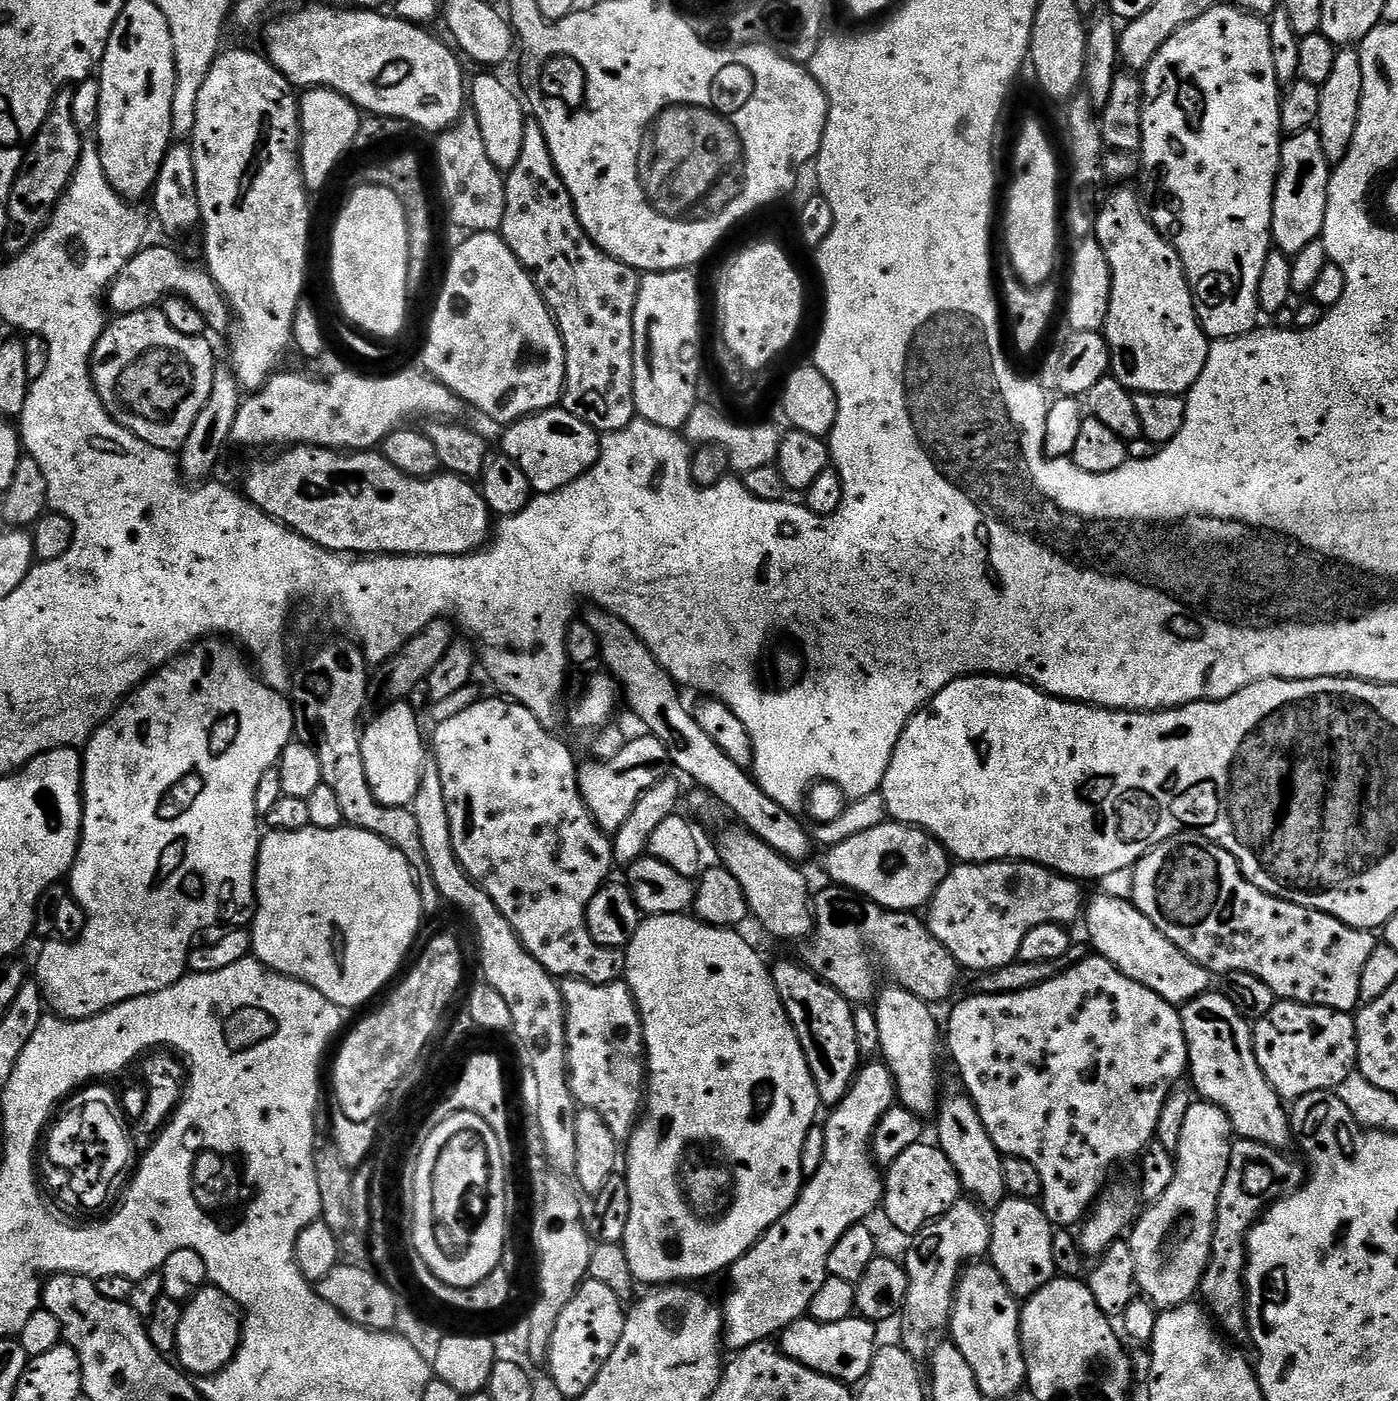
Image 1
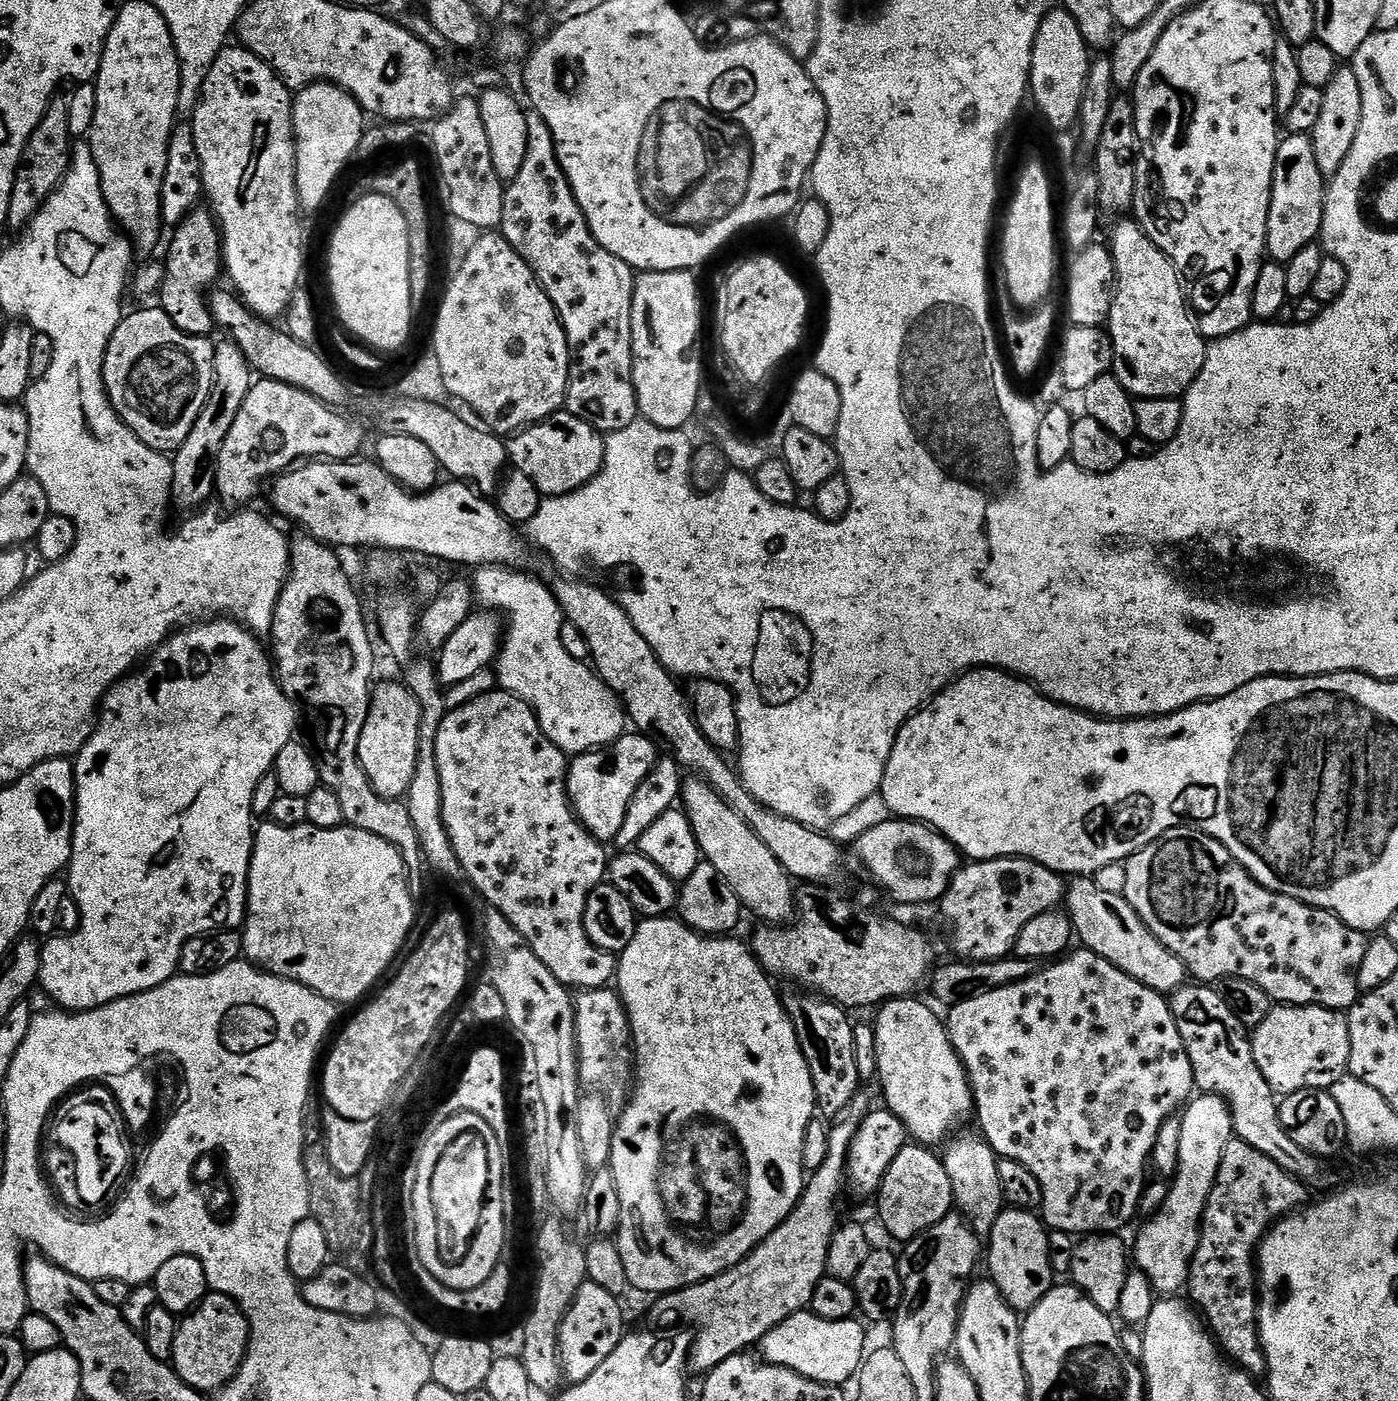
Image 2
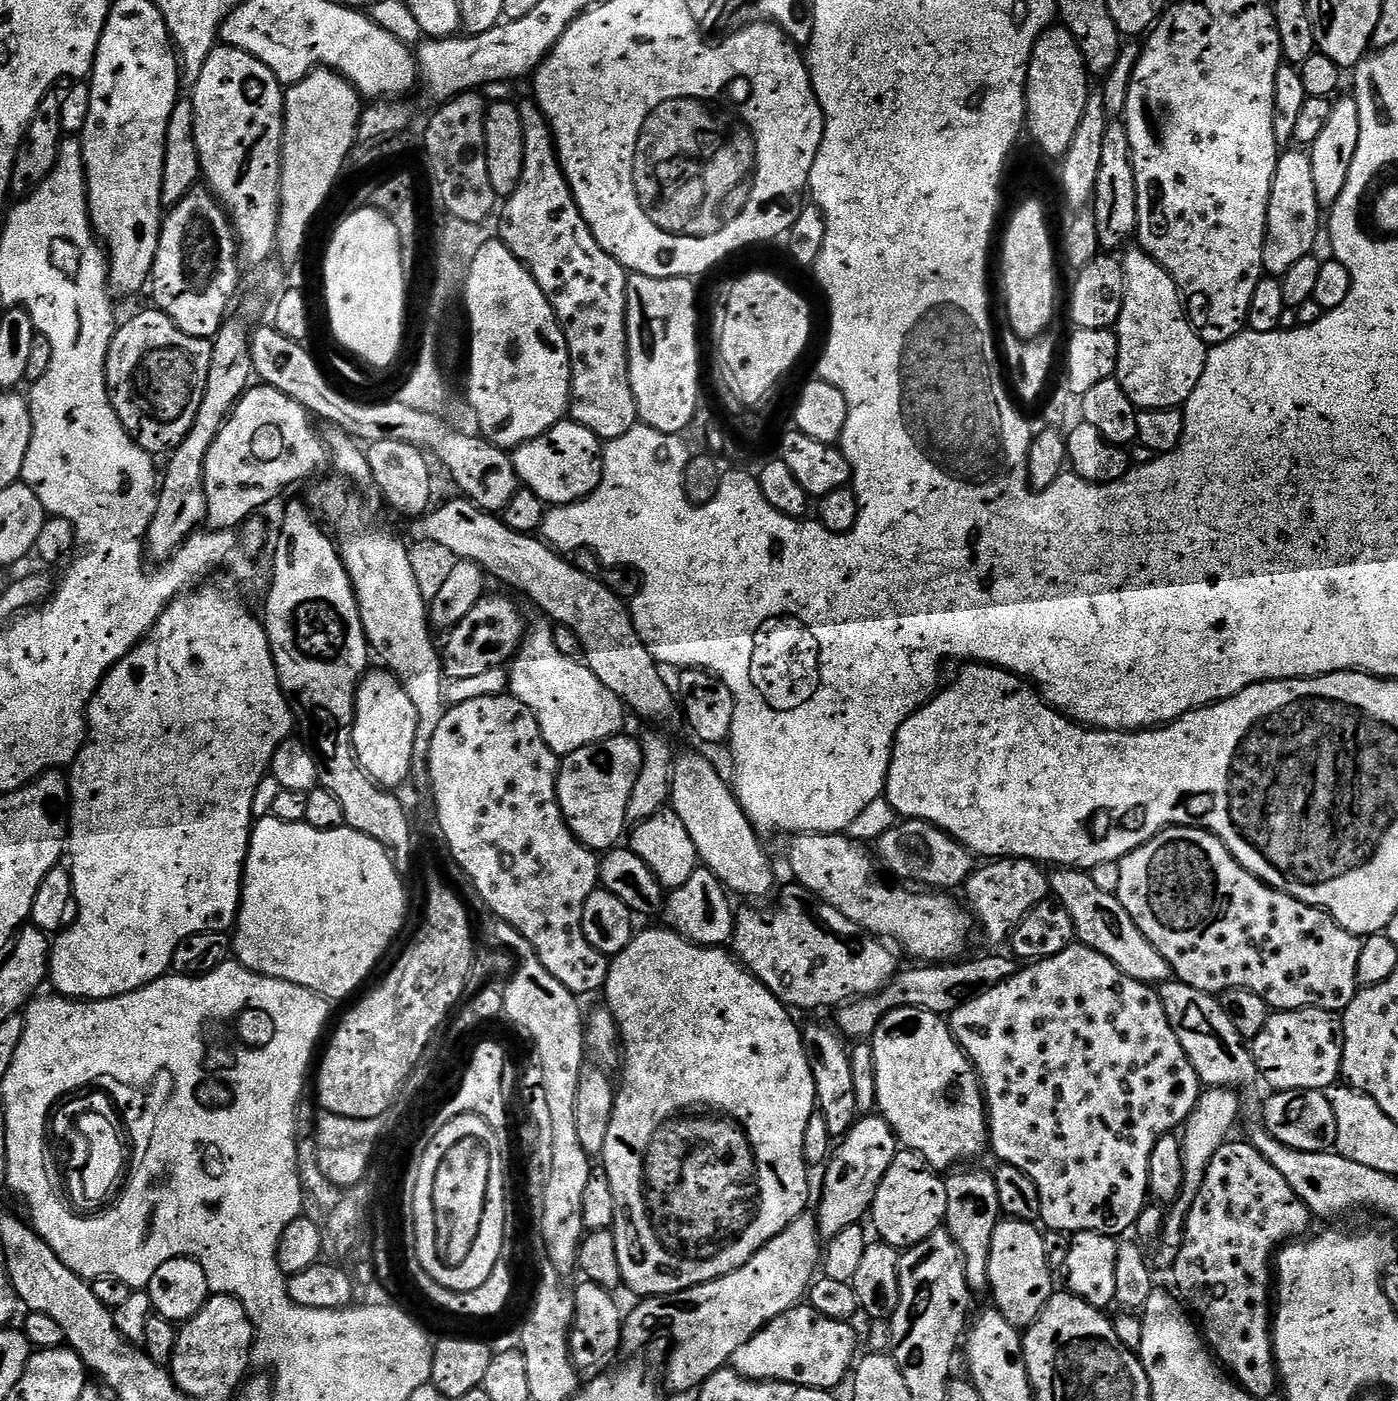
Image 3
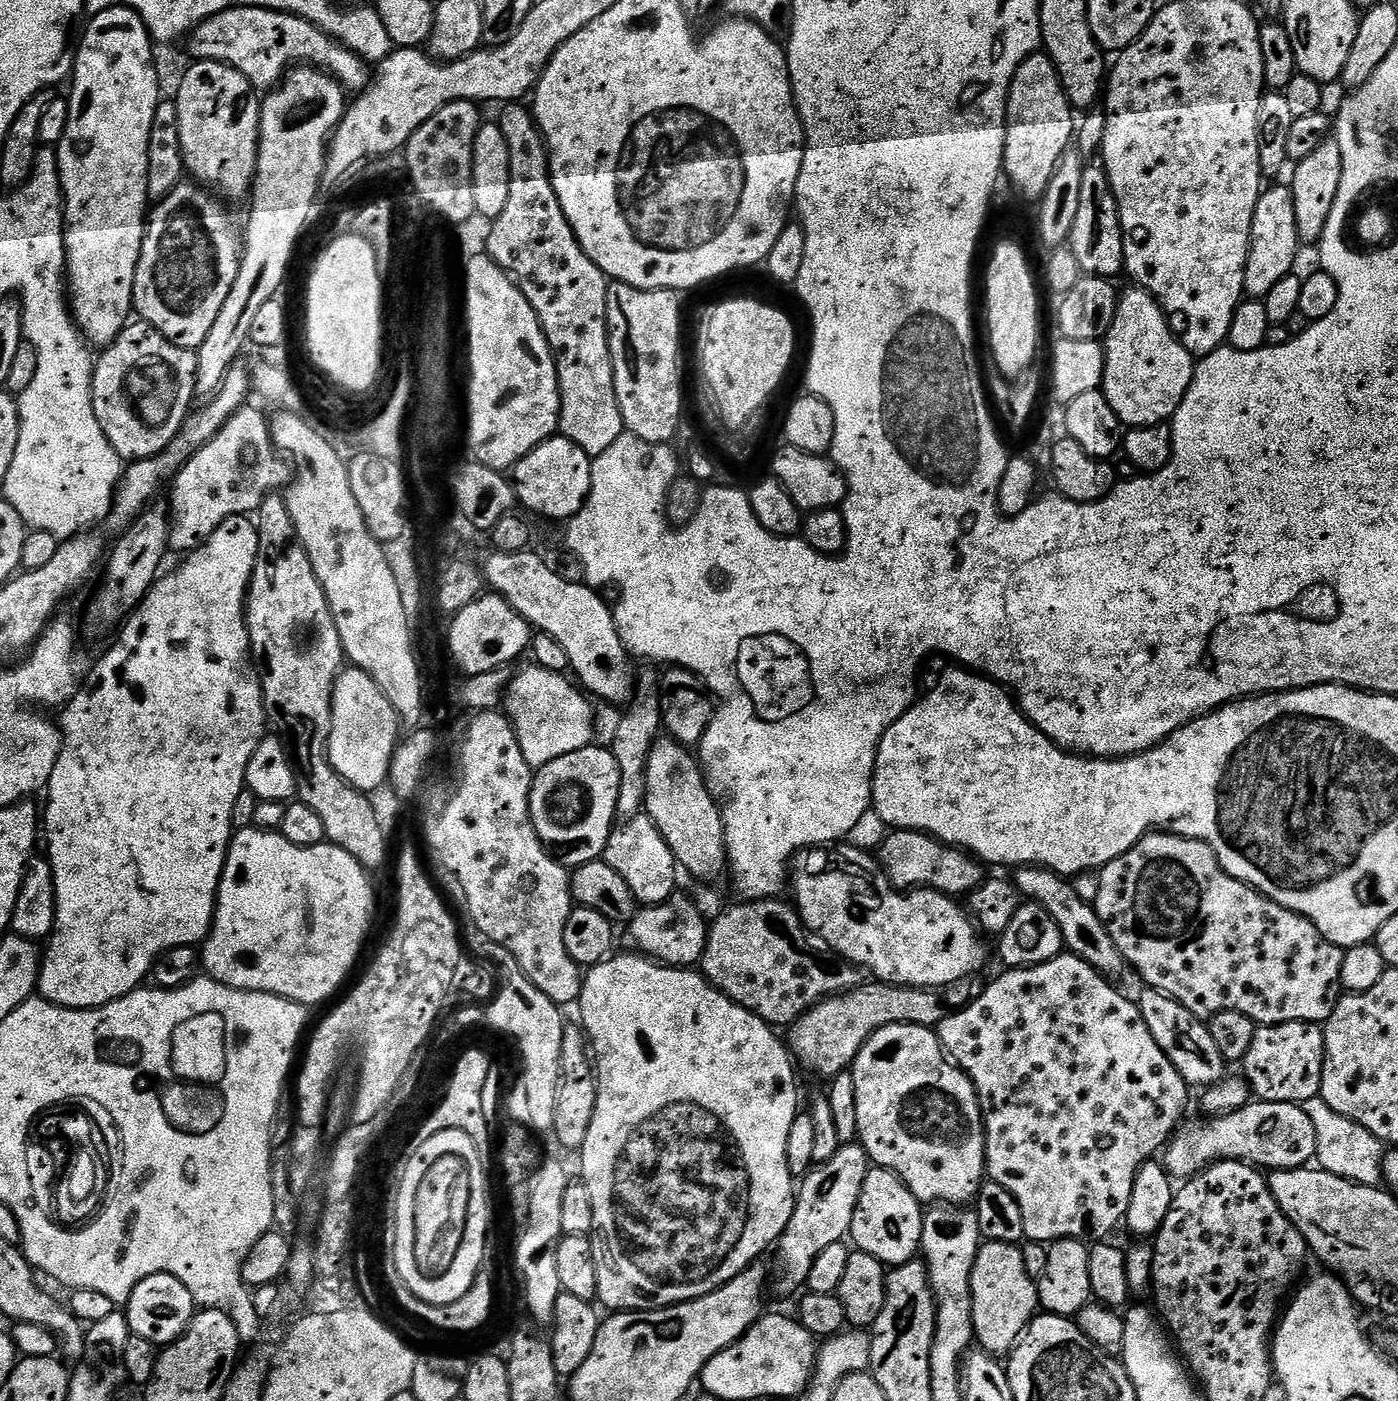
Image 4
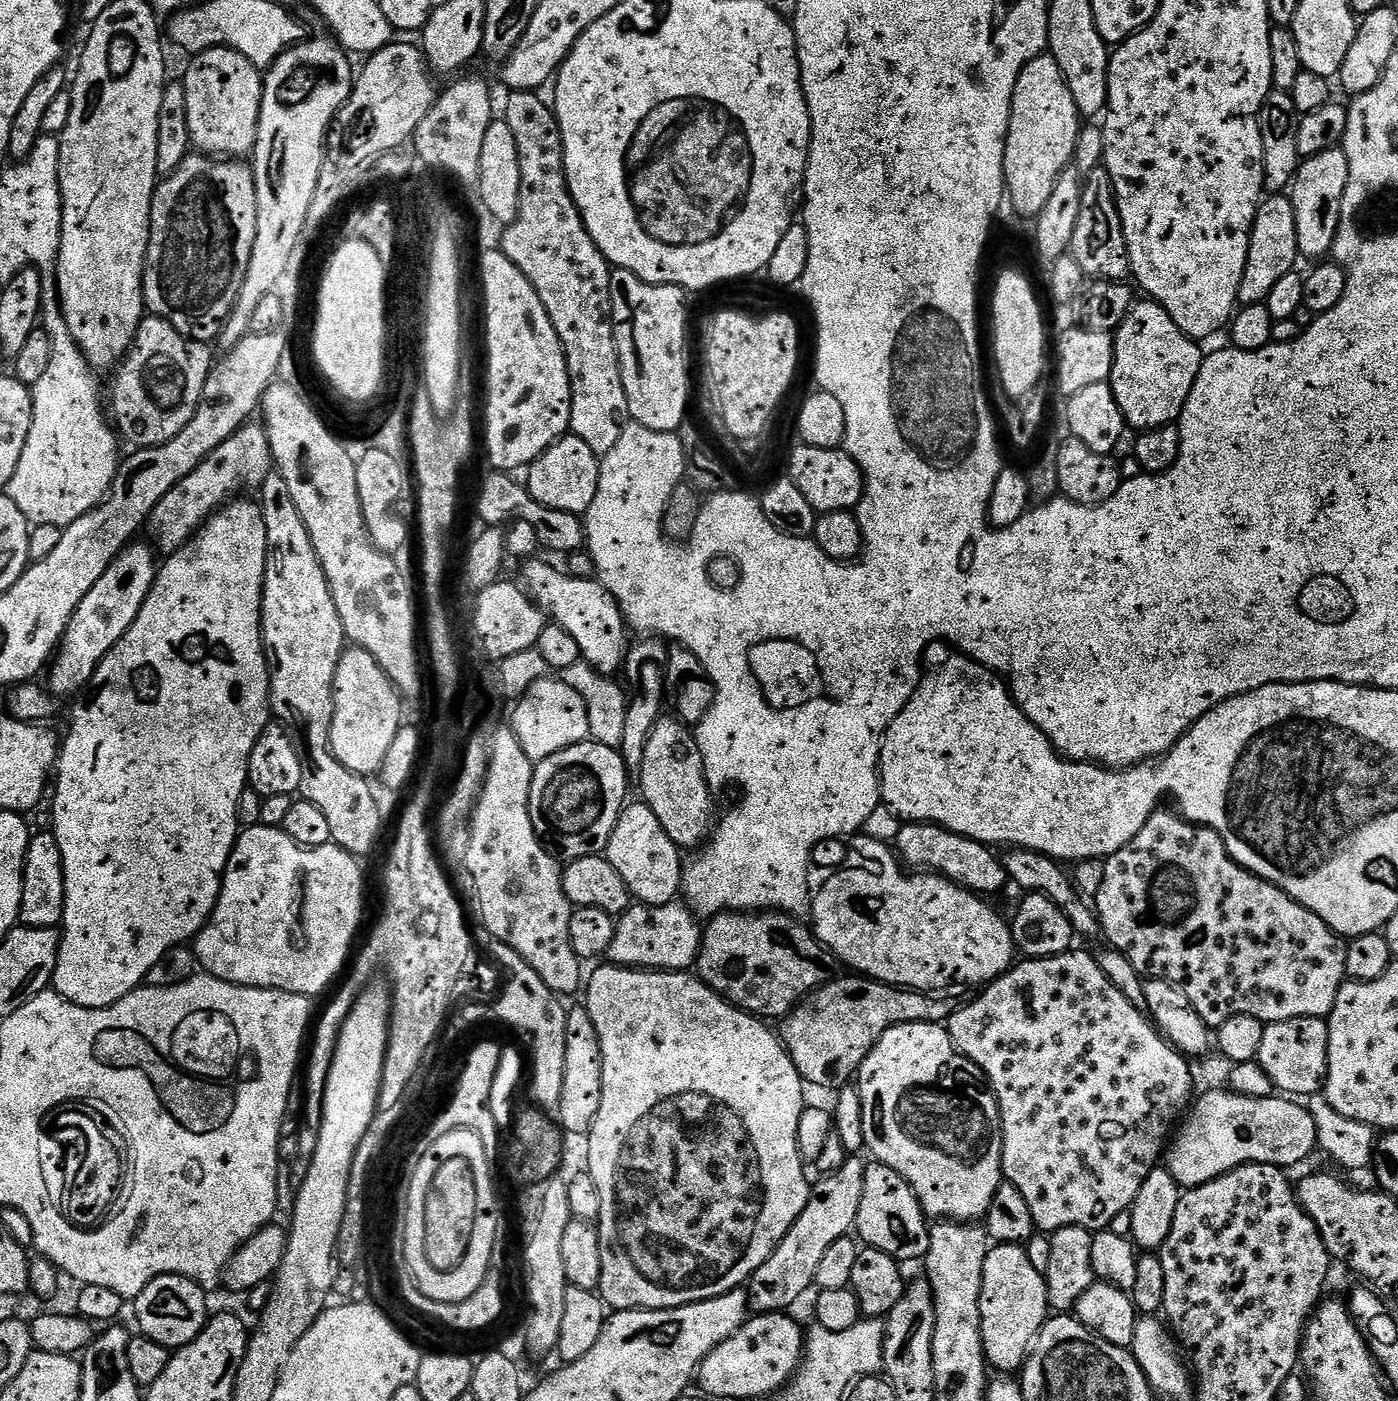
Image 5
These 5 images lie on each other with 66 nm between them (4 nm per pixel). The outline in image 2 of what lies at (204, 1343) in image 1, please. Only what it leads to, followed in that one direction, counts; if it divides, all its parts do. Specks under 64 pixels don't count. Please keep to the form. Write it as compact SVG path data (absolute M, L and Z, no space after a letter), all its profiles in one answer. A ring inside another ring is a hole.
M209 1291L204 1299L179 1321L174 1338L174 1354L170 1361L178 1375L185 1378L204 1376L208 1368L239 1368L248 1352L248 1320L243 1310L221 1292Z

